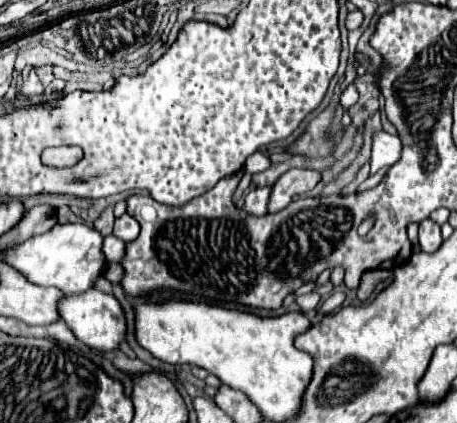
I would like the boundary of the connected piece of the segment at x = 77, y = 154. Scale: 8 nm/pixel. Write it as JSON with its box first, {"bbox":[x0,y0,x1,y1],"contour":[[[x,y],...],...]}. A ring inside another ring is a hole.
{"bbox":[41,147,83,167],"contour":[[[49,147],[43,151],[41,159],[51,167],[71,167],[81,159],[81,153],[83,151],[79,147]]]}

